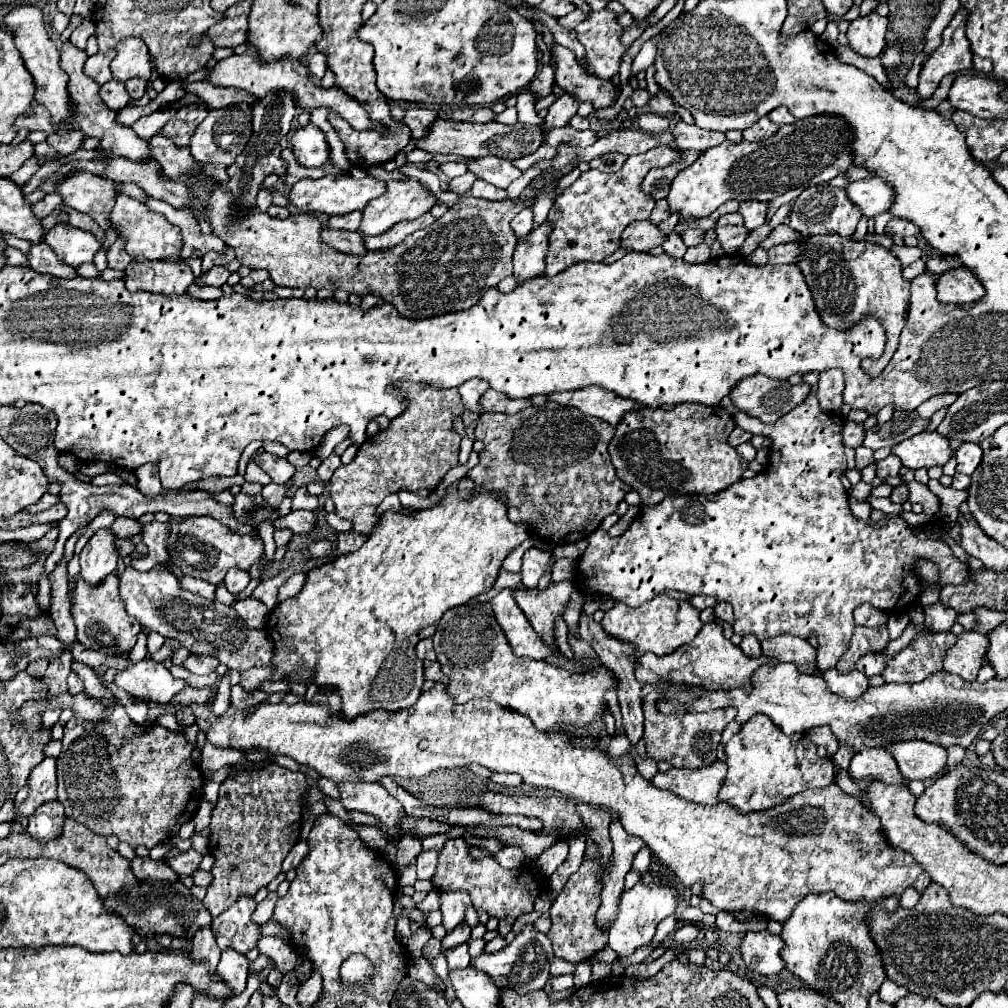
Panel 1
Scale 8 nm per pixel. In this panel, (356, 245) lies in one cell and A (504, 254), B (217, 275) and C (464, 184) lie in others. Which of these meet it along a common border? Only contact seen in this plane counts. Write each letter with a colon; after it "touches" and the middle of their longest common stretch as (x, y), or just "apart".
A: touches (336, 249)
B: apart
C: apart

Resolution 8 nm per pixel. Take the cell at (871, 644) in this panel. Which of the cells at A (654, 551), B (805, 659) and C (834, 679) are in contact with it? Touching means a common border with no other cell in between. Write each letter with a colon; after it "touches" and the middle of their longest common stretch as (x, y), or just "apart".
A: touches (848, 645)
B: apart
C: touches (843, 672)

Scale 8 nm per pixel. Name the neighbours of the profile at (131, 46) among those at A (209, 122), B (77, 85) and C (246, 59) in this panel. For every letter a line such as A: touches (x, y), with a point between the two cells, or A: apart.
A: apart
B: apart
C: apart

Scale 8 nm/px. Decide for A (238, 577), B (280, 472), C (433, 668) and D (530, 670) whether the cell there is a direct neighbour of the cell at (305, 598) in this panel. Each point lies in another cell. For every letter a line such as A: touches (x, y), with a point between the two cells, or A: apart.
A: apart
B: apart
C: touches (423, 670)
D: touches (447, 610)

